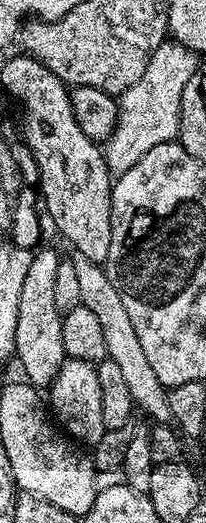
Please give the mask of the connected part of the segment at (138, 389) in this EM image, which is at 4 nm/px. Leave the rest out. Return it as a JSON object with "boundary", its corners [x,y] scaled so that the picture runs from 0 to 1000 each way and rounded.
{"boundary":[[[359,486],[345,499],[364,507],[364,522],[383,535],[383,568],[393,585],[442,591],[500,629],[500,654],[519,658],[519,685],[558,690],[558,700],[597,711],[597,723],[636,744],[636,759],[660,784],[743,799],[748,811],[820,809],[830,803],[830,774],[820,750],[752,721],[714,681],[694,675],[694,658],[655,637],[655,621],[636,621],[636,606],[597,583],[597,568],[578,568],[578,553],[519,530],[505,509],[422,499],[422,491]]]}

